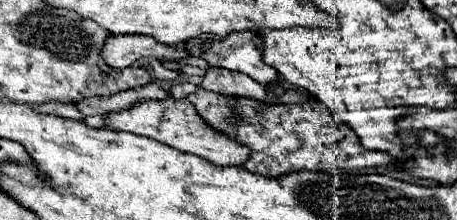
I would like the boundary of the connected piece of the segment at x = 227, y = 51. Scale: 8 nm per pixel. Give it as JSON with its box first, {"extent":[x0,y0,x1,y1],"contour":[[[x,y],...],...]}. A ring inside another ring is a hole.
{"extent":[186,31,278,85],"contour":[[[252,31],[230,33],[230,35],[224,37],[224,39],[220,39],[220,37],[216,37],[216,35],[200,35],[198,39],[190,39],[190,41],[186,43],[186,49],[188,49],[194,57],[206,59],[212,67],[222,67],[222,69],[228,69],[228,71],[244,73],[244,75],[252,77],[254,81],[258,81],[258,83],[262,83],[262,85],[272,85],[272,83],[278,79],[278,71],[262,61],[262,51],[264,51],[262,37],[260,37],[258,33],[252,33]]]}

